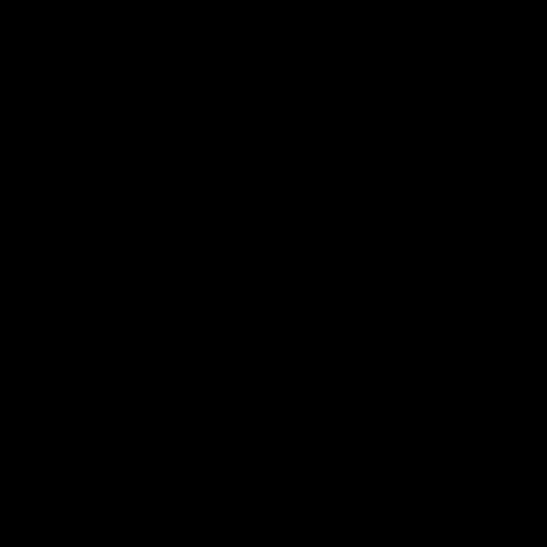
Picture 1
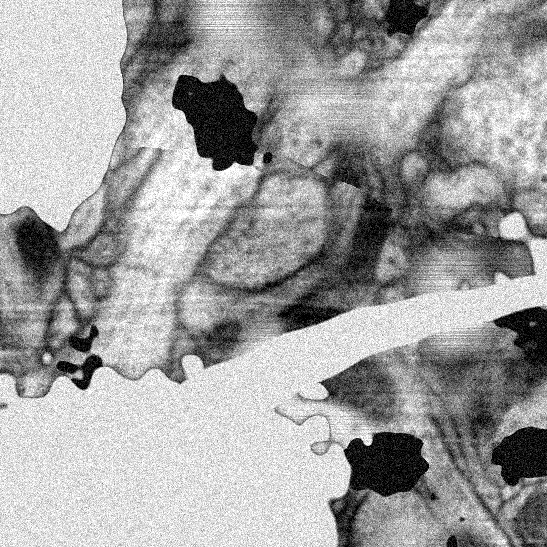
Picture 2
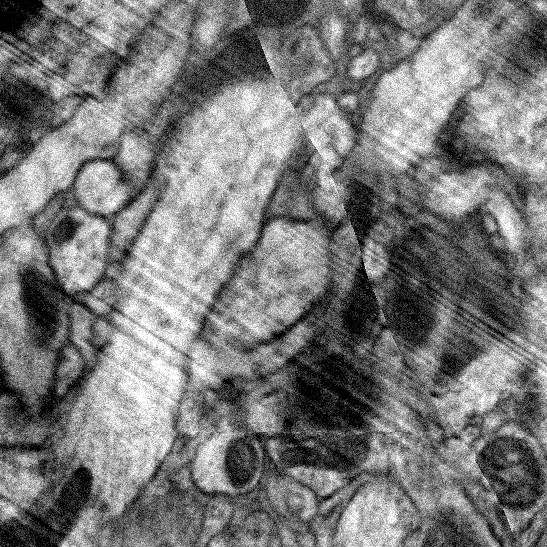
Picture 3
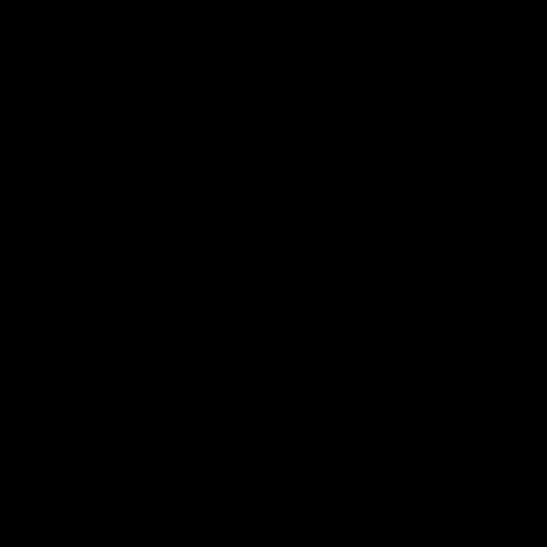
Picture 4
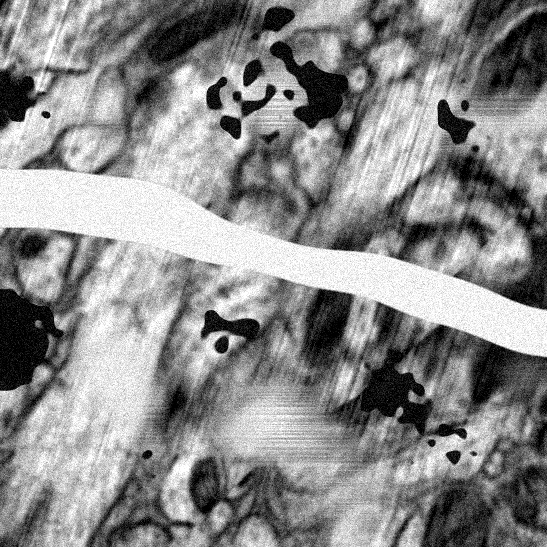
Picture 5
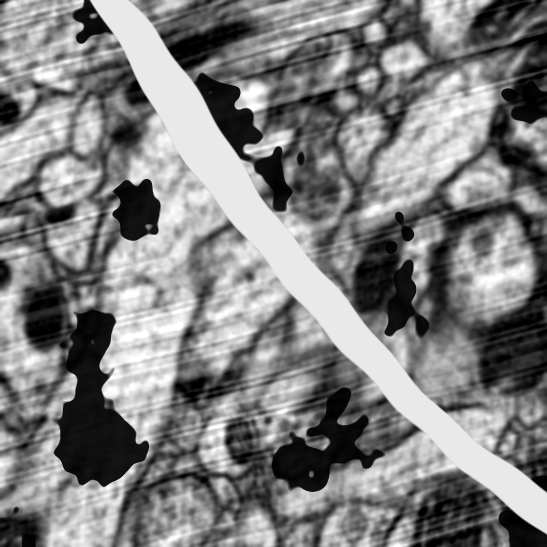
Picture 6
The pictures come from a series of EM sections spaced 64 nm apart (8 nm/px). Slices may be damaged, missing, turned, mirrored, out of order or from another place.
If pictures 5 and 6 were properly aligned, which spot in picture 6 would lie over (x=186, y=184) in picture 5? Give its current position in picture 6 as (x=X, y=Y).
(x=199, y=212)

